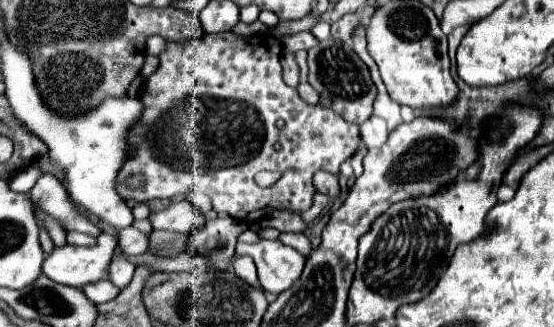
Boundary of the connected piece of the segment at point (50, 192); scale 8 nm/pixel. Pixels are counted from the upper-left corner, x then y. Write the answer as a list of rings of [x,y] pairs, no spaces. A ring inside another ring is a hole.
[[[44,173],[44,177],[40,177],[36,181],[36,185],[30,191],[30,197],[40,209],[44,209],[56,221],[60,221],[64,231],[80,231],[80,233],[86,233],[92,237],[100,235],[100,229],[96,225],[92,225],[88,219],[84,219],[84,217],[80,217],[80,213],[76,213],[76,209],[68,201],[66,189],[50,173]]]

